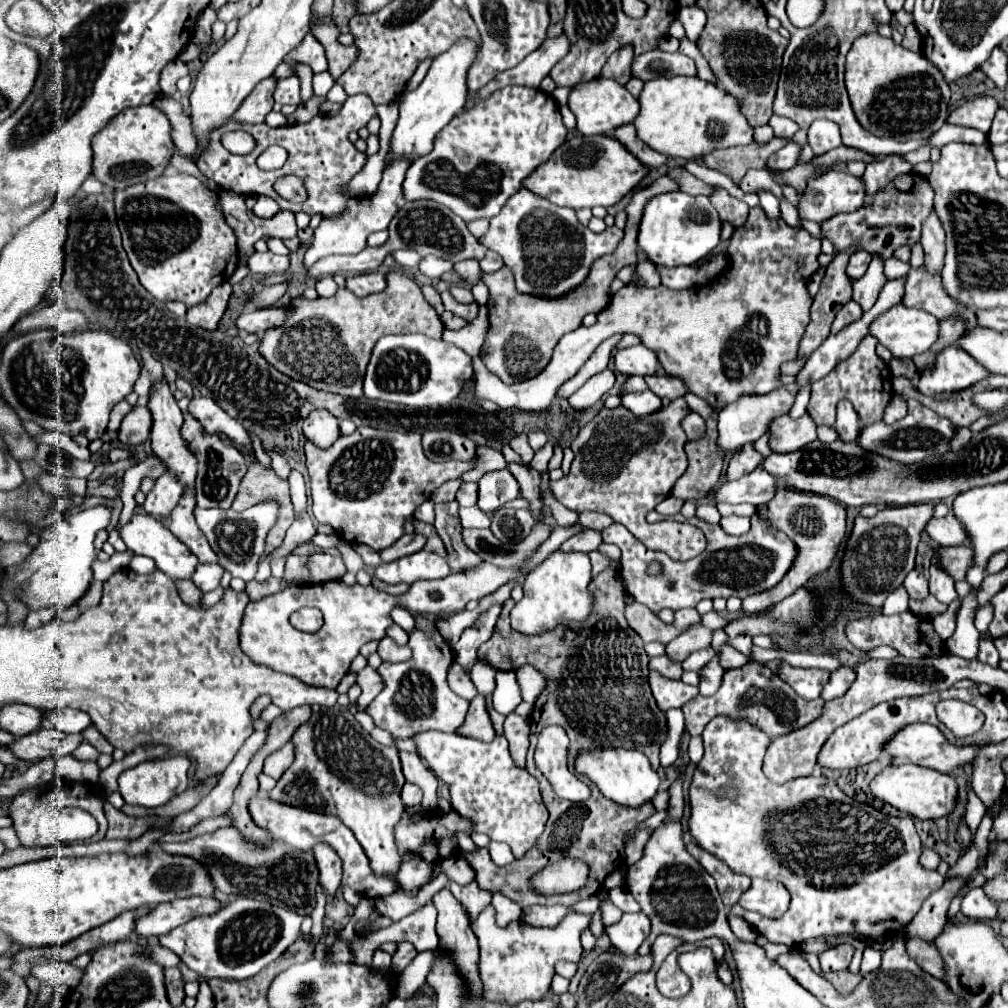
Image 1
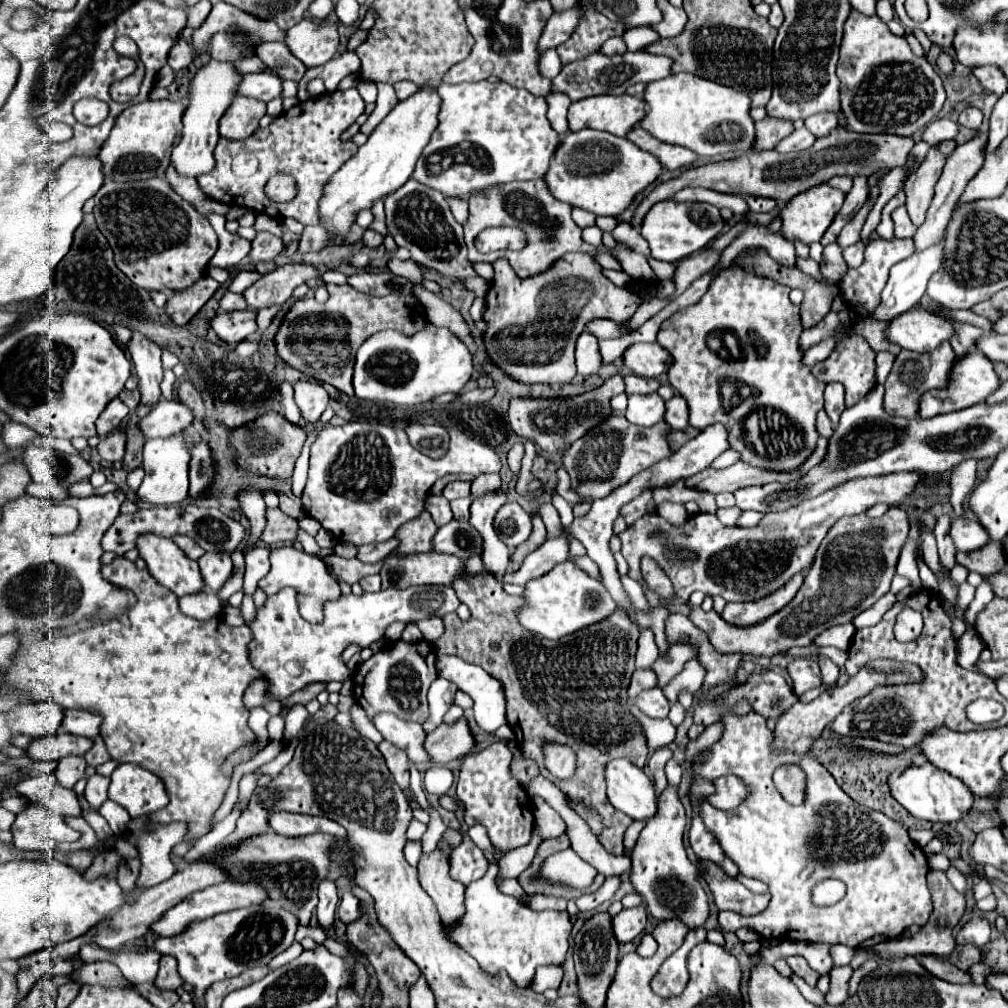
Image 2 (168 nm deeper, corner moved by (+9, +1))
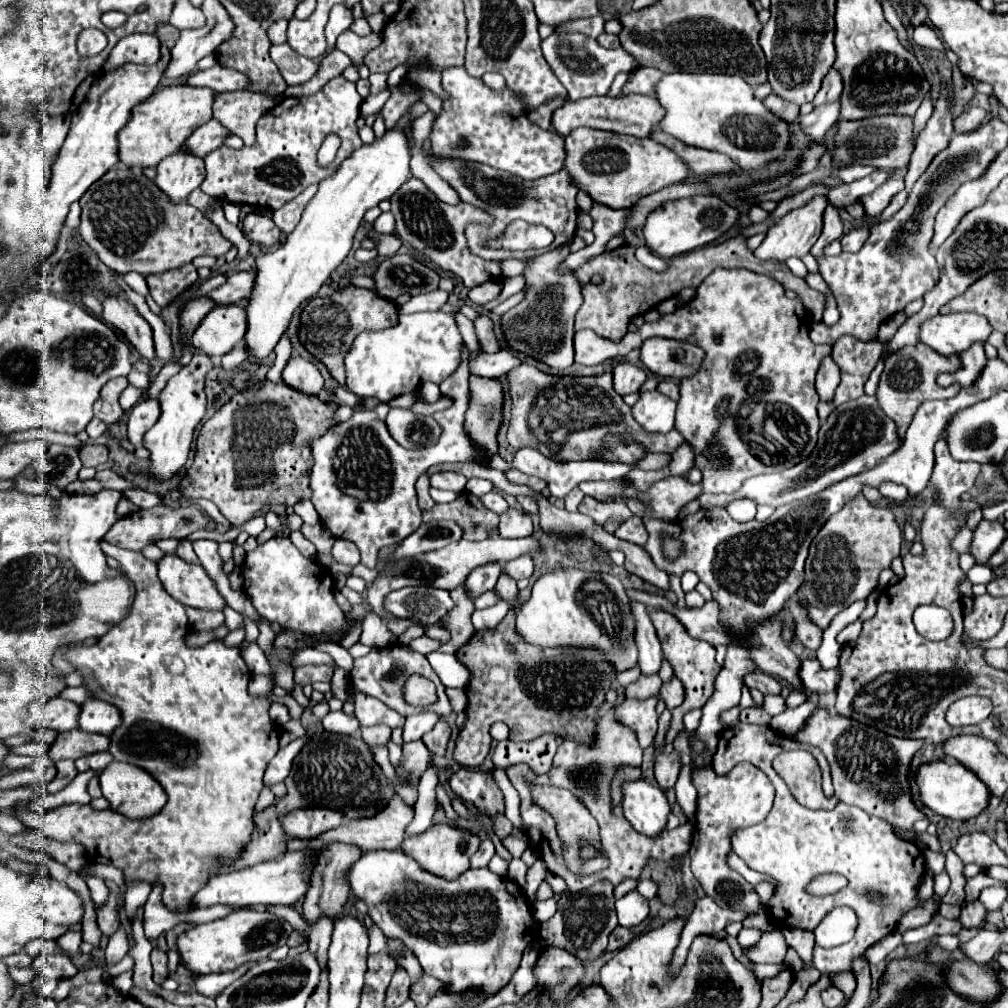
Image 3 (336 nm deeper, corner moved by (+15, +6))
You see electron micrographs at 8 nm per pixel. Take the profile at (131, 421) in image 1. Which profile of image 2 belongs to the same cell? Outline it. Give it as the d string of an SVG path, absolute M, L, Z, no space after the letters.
M117 431L117 433L103 437L101 443L97 445L97 451L103 461L109 461L109 463L121 461L125 455L125 435L121 431Z

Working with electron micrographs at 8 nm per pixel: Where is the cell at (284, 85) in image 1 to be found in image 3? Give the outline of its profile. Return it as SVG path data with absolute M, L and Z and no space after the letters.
M215 64L209 70L199 70L191 74L187 84L211 88L213 92L231 92L231 90L247 90L251 86L251 80L233 68Z

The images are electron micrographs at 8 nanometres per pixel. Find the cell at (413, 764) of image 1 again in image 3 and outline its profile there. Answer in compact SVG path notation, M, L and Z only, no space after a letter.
M361 726L361 736L369 746L387 746L391 740L391 730L387 726Z

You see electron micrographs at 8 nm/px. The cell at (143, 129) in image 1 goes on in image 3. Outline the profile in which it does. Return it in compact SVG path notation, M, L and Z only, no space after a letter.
M167 86L161 92L153 92L147 100L131 110L131 118L117 134L119 160L127 168L157 166L159 160L173 154L195 128L209 120L209 106L213 104L213 92L209 88L193 86Z

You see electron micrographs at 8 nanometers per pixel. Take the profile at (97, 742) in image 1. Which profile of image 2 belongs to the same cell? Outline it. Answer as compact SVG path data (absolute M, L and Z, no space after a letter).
M95 737L93 741L95 741L95 745L87 751L87 757L85 757L87 767L99 767L99 765L111 761L111 755L107 753L107 747L103 745L103 739L101 737Z

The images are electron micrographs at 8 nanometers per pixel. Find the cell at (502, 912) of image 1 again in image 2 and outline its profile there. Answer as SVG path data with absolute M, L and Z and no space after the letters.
M535 825L535 837L531 837L527 847L513 849L509 853L509 857L505 855L505 857L499 859L499 877L517 877L517 875L521 875L531 865L539 843L541 843L541 835L539 835L539 829Z

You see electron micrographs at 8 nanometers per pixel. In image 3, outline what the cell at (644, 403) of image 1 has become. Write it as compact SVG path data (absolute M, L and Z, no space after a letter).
M657 390L639 392L639 400L631 406L633 418L647 432L669 432L675 426L675 408L677 404Z

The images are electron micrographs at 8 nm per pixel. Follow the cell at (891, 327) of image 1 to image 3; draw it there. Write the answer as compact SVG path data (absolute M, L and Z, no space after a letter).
M937 314L919 326L919 342L929 344L939 354L959 354L973 342L985 342L991 332L989 322L979 314Z

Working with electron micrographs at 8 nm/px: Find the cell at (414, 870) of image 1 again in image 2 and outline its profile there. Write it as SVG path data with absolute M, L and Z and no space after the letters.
M407 841L405 843L405 857L411 865L417 865L419 857L421 857L421 841Z

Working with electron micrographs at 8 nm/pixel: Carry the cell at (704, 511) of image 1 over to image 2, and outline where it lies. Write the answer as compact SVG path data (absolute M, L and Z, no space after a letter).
M727 507L727 509L717 509L717 517L721 519L723 525L735 525L735 521L741 517L741 509L739 507Z

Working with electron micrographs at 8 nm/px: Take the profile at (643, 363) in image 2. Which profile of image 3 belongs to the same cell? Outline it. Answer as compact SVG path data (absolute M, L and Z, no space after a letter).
M647 338L639 350L639 360L655 376L685 378L691 376L703 360L703 350L669 338Z

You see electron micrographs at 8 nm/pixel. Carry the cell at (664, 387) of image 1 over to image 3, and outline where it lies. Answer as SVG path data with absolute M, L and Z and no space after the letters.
M621 362L613 370L613 378L615 378L615 390L623 396L623 394L639 392L643 382L647 380L647 372L643 368L639 368L639 366Z

